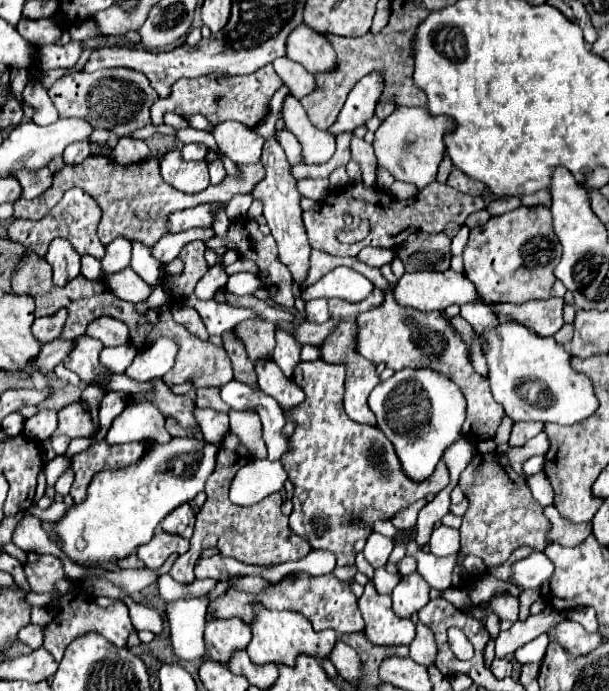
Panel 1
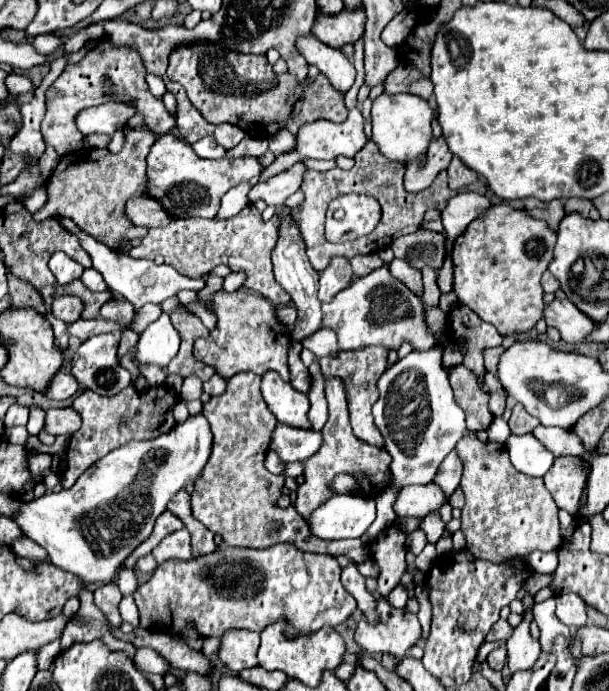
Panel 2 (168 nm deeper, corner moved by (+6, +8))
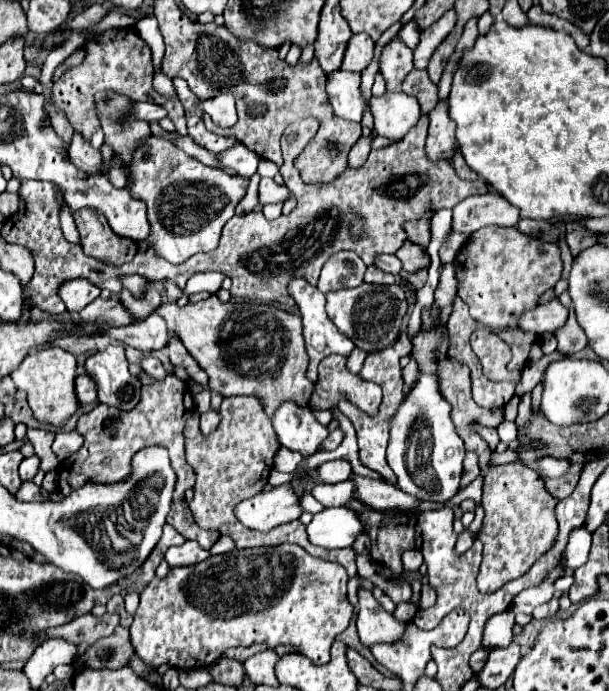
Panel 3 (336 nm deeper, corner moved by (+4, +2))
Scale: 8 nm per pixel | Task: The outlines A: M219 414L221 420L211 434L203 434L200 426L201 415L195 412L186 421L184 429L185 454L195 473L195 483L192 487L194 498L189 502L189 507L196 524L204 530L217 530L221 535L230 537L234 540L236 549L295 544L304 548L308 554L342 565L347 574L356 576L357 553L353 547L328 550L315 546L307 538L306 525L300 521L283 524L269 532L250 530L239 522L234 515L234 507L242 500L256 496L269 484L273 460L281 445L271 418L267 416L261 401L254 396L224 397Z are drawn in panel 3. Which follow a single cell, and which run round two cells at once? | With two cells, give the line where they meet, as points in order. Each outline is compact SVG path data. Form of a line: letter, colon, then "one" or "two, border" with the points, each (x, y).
A: one

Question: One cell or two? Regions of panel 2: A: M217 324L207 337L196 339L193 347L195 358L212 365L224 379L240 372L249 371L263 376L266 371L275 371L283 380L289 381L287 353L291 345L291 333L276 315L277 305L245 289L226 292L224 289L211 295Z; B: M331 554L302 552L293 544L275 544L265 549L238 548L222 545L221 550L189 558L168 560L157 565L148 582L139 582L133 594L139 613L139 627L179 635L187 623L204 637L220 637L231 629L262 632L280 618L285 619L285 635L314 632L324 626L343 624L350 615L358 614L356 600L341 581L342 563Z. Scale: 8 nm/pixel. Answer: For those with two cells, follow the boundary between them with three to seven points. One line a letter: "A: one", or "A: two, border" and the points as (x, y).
A: one
B: one

